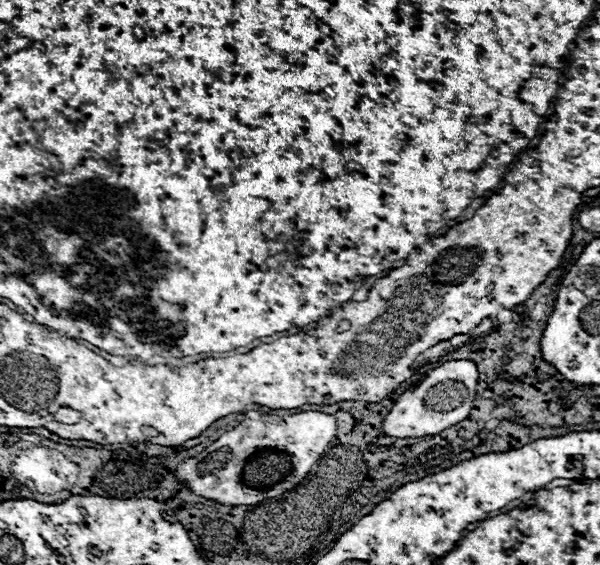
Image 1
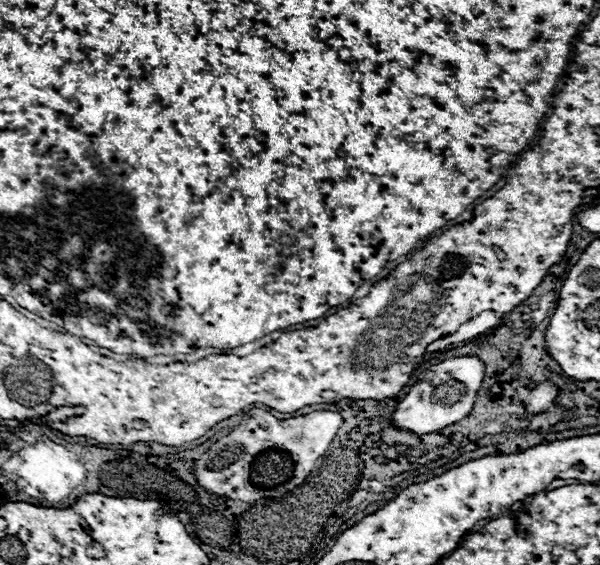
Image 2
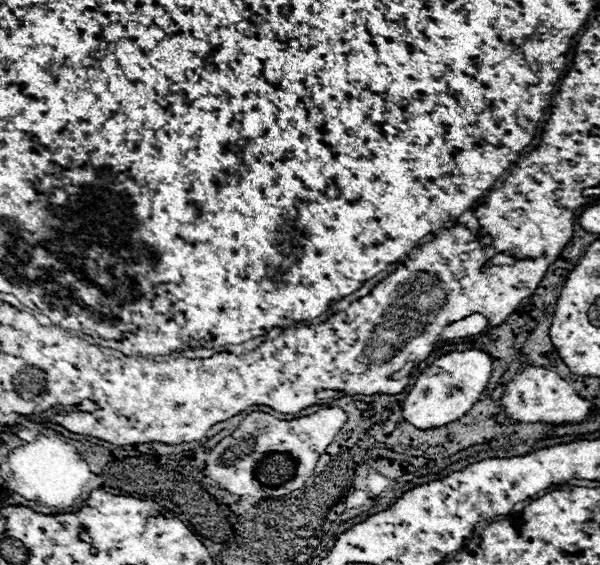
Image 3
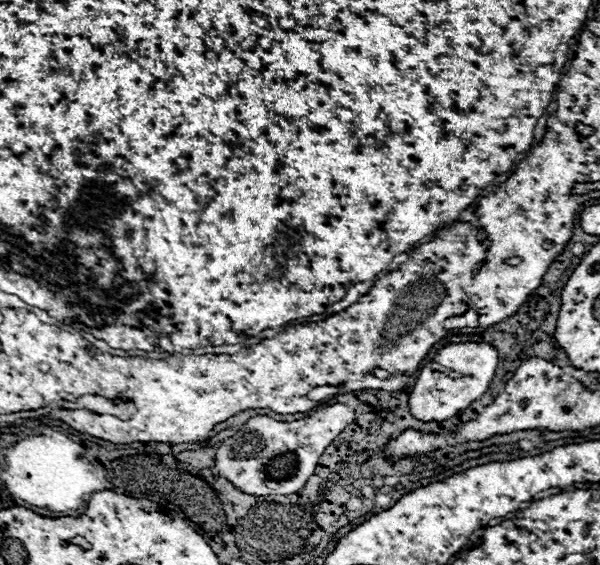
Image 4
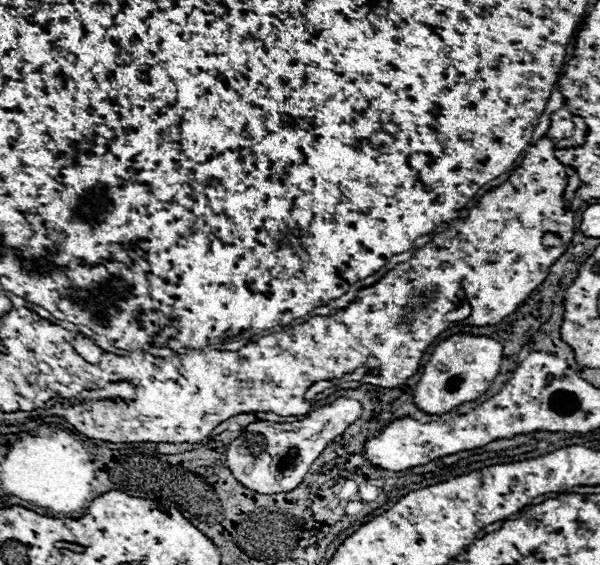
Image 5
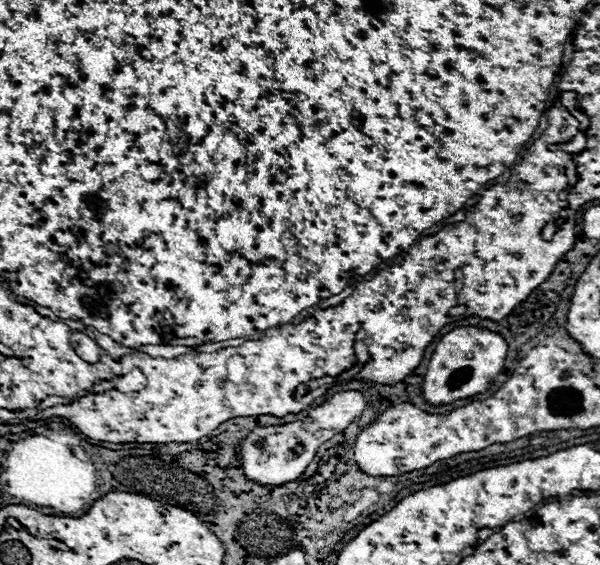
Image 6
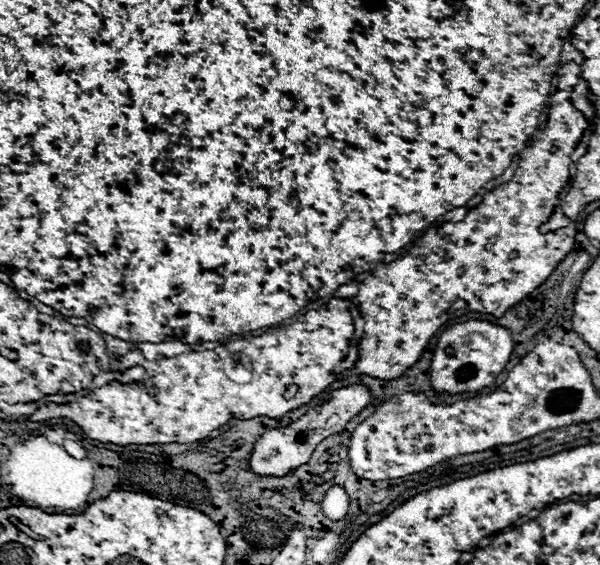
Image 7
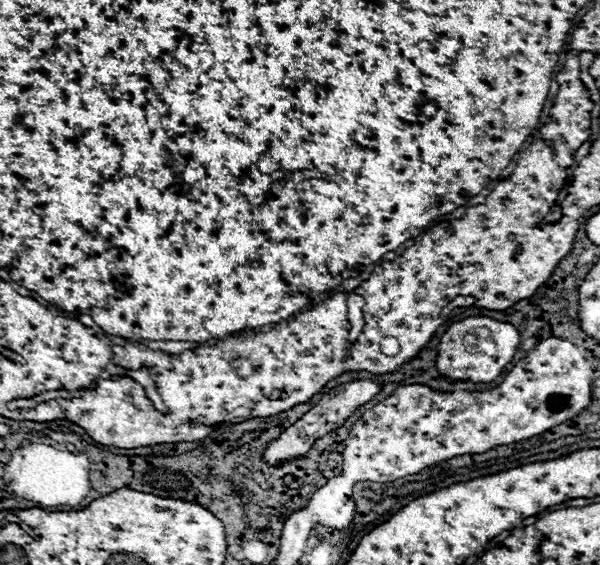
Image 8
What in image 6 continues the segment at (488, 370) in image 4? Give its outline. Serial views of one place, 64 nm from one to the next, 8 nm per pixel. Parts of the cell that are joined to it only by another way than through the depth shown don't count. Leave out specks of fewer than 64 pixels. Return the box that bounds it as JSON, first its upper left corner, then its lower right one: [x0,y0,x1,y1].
[422,328,506,406]

